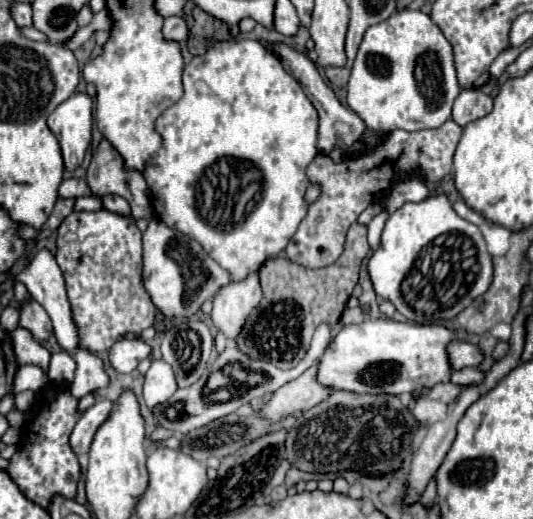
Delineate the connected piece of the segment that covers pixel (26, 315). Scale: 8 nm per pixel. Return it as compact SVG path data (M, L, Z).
M27 300L21 304L19 308L19 326L29 330L33 334L33 338L37 342L45 342L51 332L53 332L53 326L51 326L51 318L47 316L47 312L43 310L43 306L35 300Z

